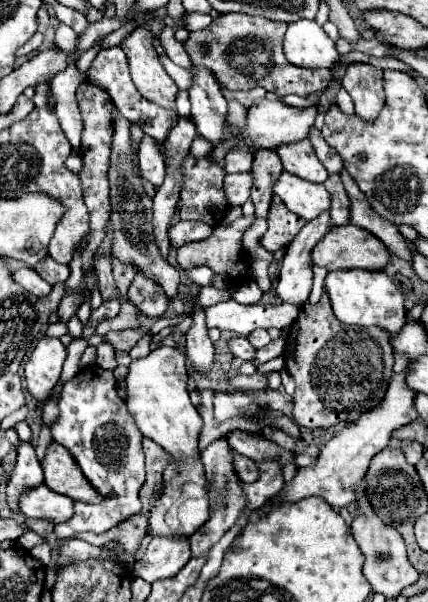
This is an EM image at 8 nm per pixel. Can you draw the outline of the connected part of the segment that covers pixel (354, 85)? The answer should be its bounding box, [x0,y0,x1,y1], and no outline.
[341,64,385,122]

